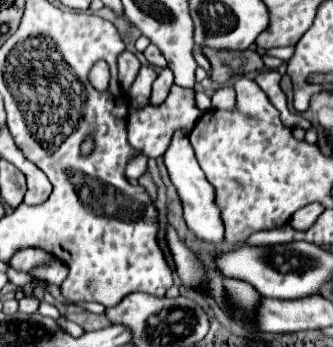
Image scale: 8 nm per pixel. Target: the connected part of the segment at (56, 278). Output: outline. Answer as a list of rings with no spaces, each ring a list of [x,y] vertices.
[[[58,260],[52,262],[52,268],[40,268],[40,272],[30,272],[38,280],[46,280],[50,284],[62,284],[62,280],[68,276],[68,268],[60,264]]]

